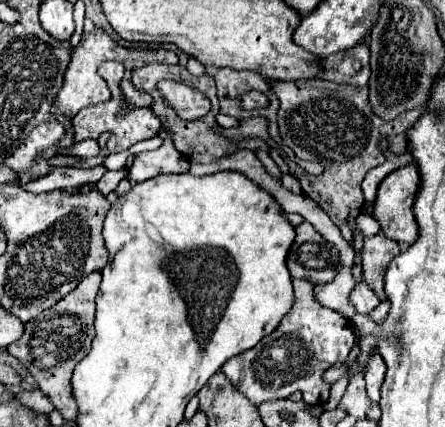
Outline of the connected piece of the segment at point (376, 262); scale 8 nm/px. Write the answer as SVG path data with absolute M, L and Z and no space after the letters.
M377 234L377 236L365 240L365 246L361 250L361 254L363 254L363 278L369 284L369 288L379 296L379 300L387 300L387 294L383 290L383 276L385 276L387 264L399 252L401 252L399 244L385 238L383 234Z

